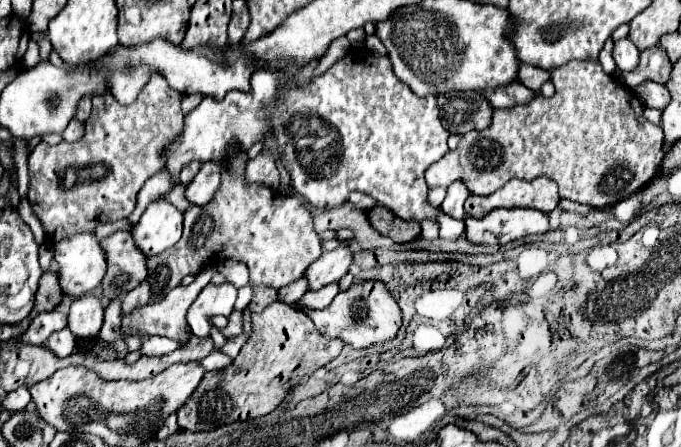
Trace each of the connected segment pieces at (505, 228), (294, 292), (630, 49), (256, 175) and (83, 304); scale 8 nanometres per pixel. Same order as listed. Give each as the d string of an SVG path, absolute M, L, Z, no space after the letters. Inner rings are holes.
M495 209L483 219L465 217L465 235L473 245L505 245L533 233L549 231L545 213L535 209Z
M305 279L295 281L295 283L291 283L287 289L283 287L283 289L279 291L279 301L283 301L283 303L295 303L295 301L303 295L303 291L305 291Z
M621 39L615 43L613 59L621 71L633 71L639 65L639 49L629 39Z
M263 149L263 153L257 159L247 161L247 165L245 165L245 183L247 185L263 183L271 189L279 187L279 171L277 171L275 159L271 157L271 153L267 149Z
M83 295L71 303L69 329L79 339L95 339L103 323L103 305L95 295Z

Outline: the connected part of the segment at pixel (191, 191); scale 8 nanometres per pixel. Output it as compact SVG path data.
M217 161L203 163L199 173L195 175L195 179L187 185L185 197L195 205L207 205L215 197L215 193L219 191L223 173L225 173L225 169L229 169L227 165L229 165L227 161L223 161L223 163L217 163Z

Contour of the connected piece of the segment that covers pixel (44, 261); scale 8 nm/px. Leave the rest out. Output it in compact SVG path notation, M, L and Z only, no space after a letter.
M44 244L44 245L40 245L39 247L39 254L38 254L39 263L43 272L46 272L49 270L50 262L54 256L54 252L49 250L52 250L51 245Z

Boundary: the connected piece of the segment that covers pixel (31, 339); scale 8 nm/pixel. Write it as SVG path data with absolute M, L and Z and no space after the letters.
M57 311L41 313L31 321L29 329L21 335L21 341L27 345L43 347L47 343L49 335L55 331L61 331L63 327L67 327L67 317L63 313L57 313Z

